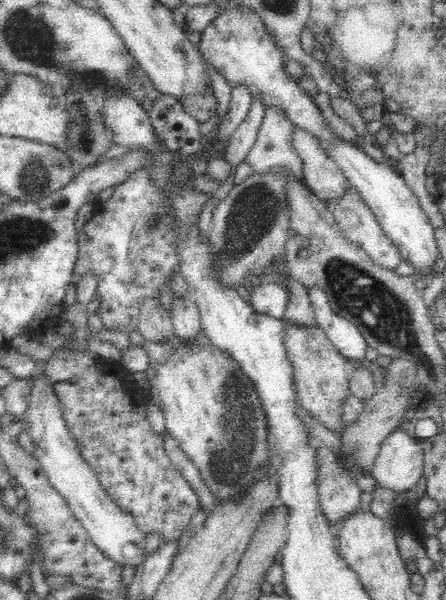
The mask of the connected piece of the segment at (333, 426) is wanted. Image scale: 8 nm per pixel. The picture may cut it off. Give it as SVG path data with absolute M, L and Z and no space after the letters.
M285 315L280 318L280 323L285 357L291 366L292 388L297 402L326 428L340 433L343 430L338 425L340 404L349 394L347 360L333 346L322 326L297 323Z

